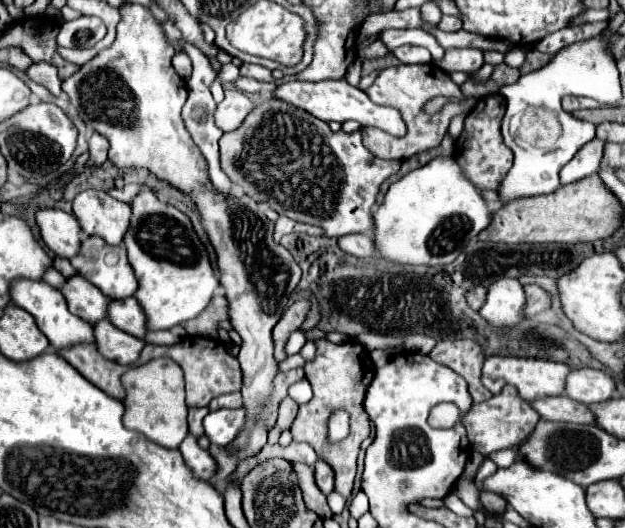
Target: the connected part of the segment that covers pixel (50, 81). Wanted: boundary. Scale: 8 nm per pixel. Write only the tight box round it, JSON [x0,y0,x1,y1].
[27,63,61,97]

